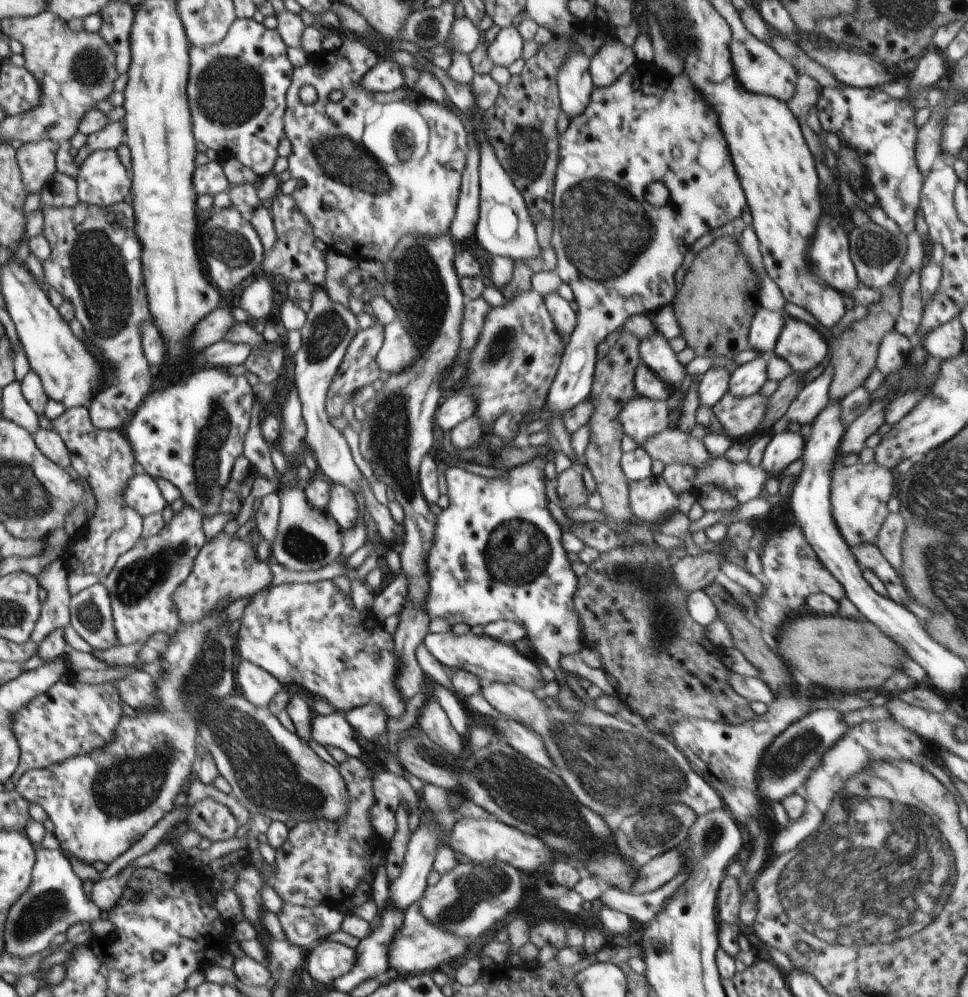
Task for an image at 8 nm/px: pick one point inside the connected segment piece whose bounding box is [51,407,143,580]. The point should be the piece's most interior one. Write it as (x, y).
(105, 459)

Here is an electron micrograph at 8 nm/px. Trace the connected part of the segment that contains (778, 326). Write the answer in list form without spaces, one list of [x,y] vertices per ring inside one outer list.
[[[760,306],[755,312],[749,330],[750,348],[762,353],[763,356],[774,353],[785,318],[784,313],[777,313]]]

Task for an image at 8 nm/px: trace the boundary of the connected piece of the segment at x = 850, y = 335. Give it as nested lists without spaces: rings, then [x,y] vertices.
[[[898,282],[884,286],[880,289],[881,301],[870,306],[870,315],[863,320],[855,321],[839,338],[832,338],[831,330],[822,330],[818,328],[820,332],[824,332],[824,336],[828,336],[827,344],[828,350],[832,350],[831,365],[834,367],[835,373],[833,374],[832,382],[829,386],[829,402],[838,403],[853,390],[858,387],[862,387],[865,380],[873,373],[873,370],[877,368],[878,351],[881,345],[881,340],[885,334],[888,334],[890,330],[895,328],[896,319],[901,311],[901,290],[898,286]]]

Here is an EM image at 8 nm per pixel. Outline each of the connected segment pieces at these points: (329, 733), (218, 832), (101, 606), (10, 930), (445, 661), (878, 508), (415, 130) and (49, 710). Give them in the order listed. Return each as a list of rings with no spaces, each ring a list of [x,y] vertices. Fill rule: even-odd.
[[[336,711],[330,715],[315,714],[312,724],[313,740],[327,748],[330,745],[338,747],[350,757],[360,757],[360,745],[344,712]]]
[[[211,798],[197,802],[186,822],[189,830],[198,832],[202,839],[211,843],[230,840],[240,827],[228,807]]]
[[[102,581],[72,595],[69,611],[71,625],[93,649],[109,649],[119,644],[111,597]]]
[[[34,844],[36,862],[27,892],[8,911],[5,920],[5,950],[22,958],[42,952],[57,934],[73,924],[92,923],[101,919],[101,910],[89,901],[82,889],[83,880],[73,871],[69,858],[61,849],[47,849]]]
[[[453,631],[442,633],[428,633],[423,640],[426,648],[449,671],[468,671],[474,674],[482,684],[491,682],[514,683],[526,690],[535,692],[546,682],[541,678],[541,670],[536,663],[518,653],[514,644],[504,643],[488,635],[476,635],[468,631],[463,635],[456,635]]]
[[[875,460],[854,465],[838,464],[831,474],[833,519],[849,547],[864,543],[875,544],[876,535],[888,516],[888,500],[894,496],[894,477],[889,468]]]
[[[343,38],[342,46],[335,51],[322,50],[308,55],[307,63],[293,70],[291,85],[285,94],[284,130],[292,145],[288,157],[289,170],[291,178],[300,182],[291,195],[313,226],[317,238],[325,242],[328,248],[358,263],[361,260],[387,263],[398,240],[406,235],[435,239],[449,234],[469,147],[469,134],[452,108],[441,107],[422,94],[415,101],[410,101],[396,100],[394,92],[372,94],[362,90],[360,80],[381,59],[382,56],[369,42]],[[304,85],[317,90],[317,101],[313,105],[302,104],[299,99],[299,90]],[[333,90],[342,90],[344,97],[337,102],[330,101]],[[376,112],[380,114],[380,120],[374,122],[374,116],[368,116],[368,113]],[[380,122],[392,122],[392,130],[390,126],[386,130],[378,130]],[[378,159],[387,162],[388,166],[400,168],[380,168],[380,164],[376,164]],[[372,172],[374,176],[388,176],[388,180],[394,180],[392,192],[368,192],[368,188],[372,188]]]
[[[56,682],[12,716],[11,729],[20,751],[15,777],[21,777],[32,769],[45,769],[49,765],[104,748],[113,740],[124,715],[122,700],[114,683]]]

